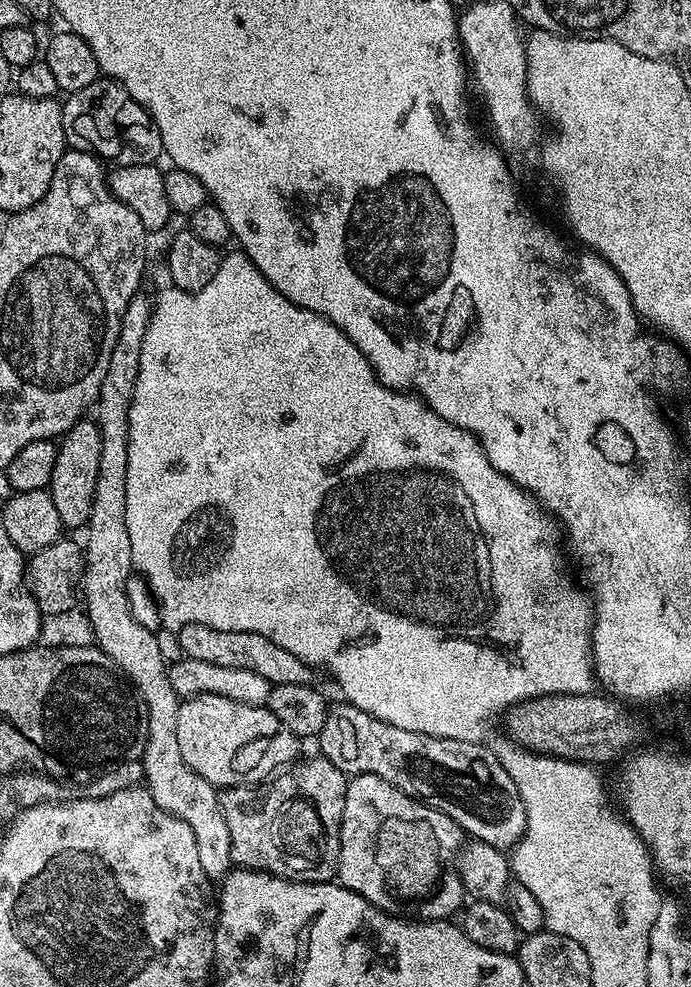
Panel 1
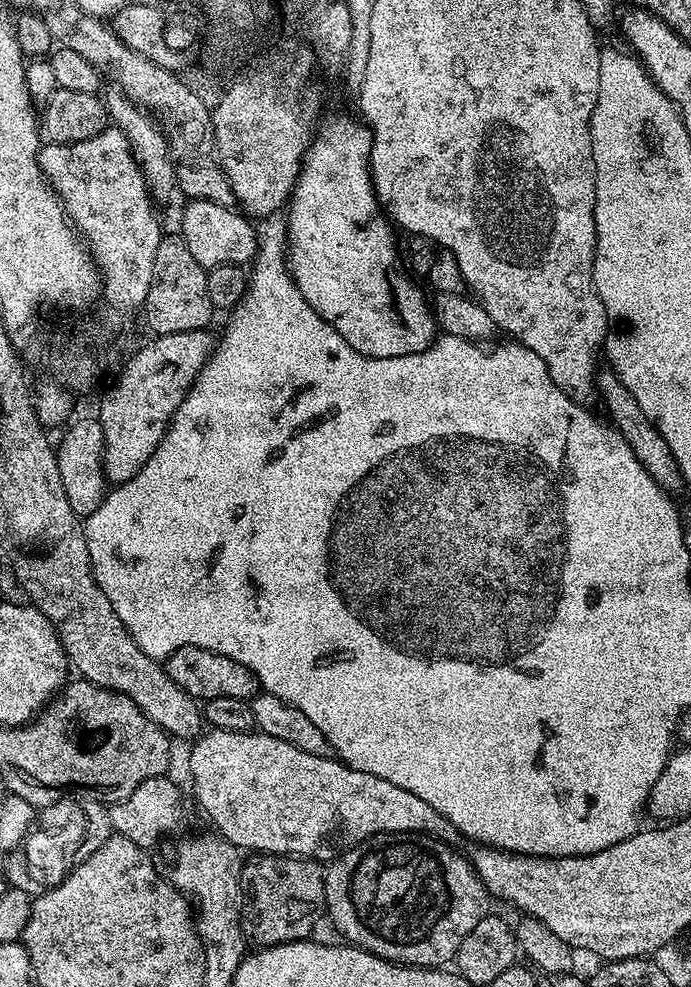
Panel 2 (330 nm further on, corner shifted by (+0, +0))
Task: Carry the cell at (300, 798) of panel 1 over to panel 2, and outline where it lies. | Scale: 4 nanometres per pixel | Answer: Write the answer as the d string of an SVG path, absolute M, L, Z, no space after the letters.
M256 854L252 861L240 869L242 890L242 914L240 924L245 937L253 945L269 948L295 940L306 940L325 915L324 874L325 869L315 860L299 856L274 856Z

